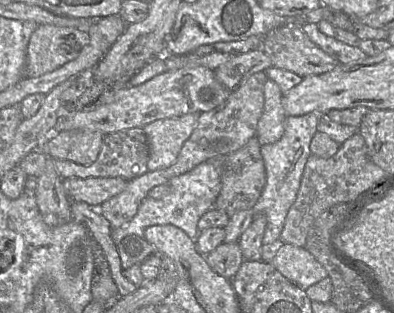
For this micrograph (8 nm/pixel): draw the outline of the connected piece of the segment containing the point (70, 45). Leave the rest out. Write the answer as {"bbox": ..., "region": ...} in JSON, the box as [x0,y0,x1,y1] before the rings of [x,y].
{"bbox":[26,25,89,78],"region":[[[38,25],[27,47],[26,78],[36,78],[62,67],[76,59],[89,42],[87,30]]]}

